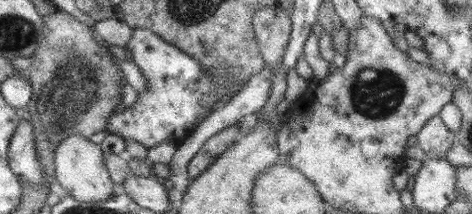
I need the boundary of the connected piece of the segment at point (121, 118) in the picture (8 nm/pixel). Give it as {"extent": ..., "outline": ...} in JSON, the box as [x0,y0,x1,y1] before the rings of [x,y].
{"extent":[106,28,218,148],"outline":[[[133,28],[126,48],[131,51],[134,63],[146,77],[148,91],[139,93],[138,101],[131,107],[114,113],[107,123],[106,133],[124,140],[134,140],[146,148],[168,140],[178,147],[204,118],[206,108],[212,108],[212,104],[218,102],[212,79],[201,72],[200,65],[191,55],[146,28]]]}

